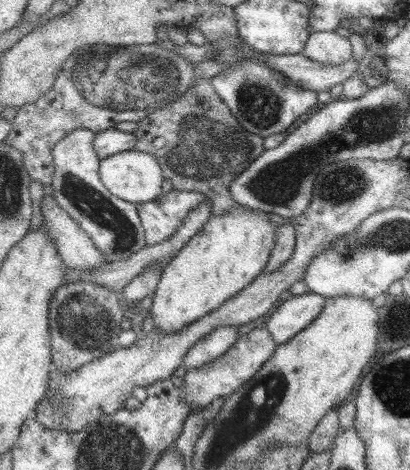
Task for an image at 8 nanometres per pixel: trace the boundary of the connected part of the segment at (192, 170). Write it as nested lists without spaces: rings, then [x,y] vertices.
[[[200,79],[197,84],[189,88],[184,96],[172,104],[150,112],[148,116],[137,122],[134,137],[133,151],[145,152],[157,160],[163,178],[169,180],[169,191],[198,192],[213,203],[210,214],[225,213],[231,207],[239,207],[229,196],[229,183],[233,181],[247,166],[264,152],[262,138],[246,132],[231,116],[225,104],[213,93],[209,80]]]

